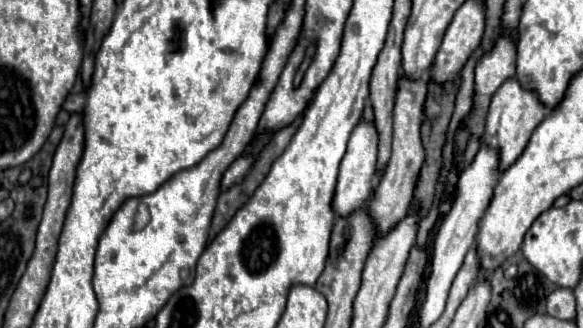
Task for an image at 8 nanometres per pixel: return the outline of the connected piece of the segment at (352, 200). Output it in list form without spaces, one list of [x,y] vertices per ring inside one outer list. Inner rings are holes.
[[[358,122],[356,128],[350,134],[348,140],[348,150],[340,162],[340,170],[338,170],[338,180],[336,180],[336,188],[334,188],[334,196],[332,196],[332,210],[338,216],[350,216],[352,212],[360,210],[372,190],[374,190],[374,172],[376,172],[376,158],[378,158],[378,130],[374,126],[374,122]]]

